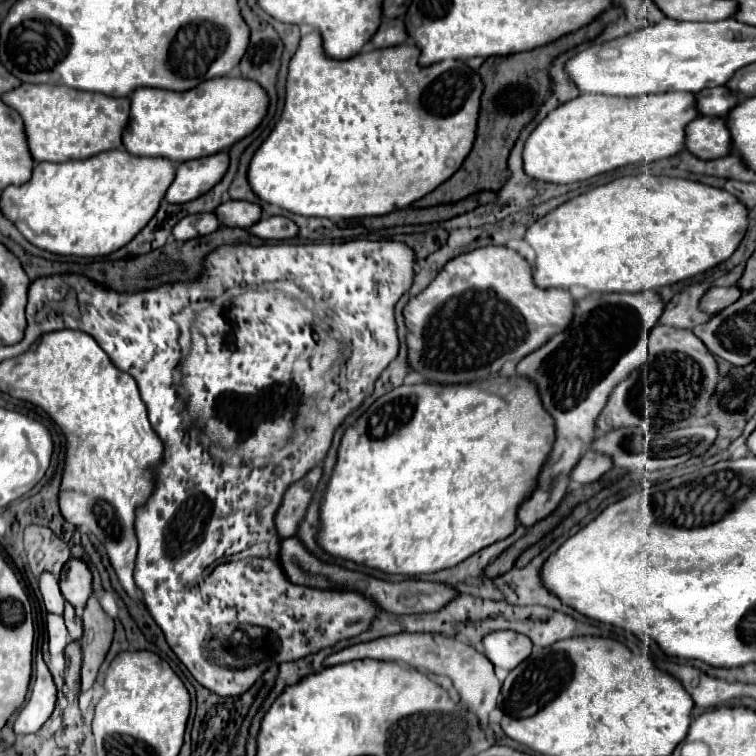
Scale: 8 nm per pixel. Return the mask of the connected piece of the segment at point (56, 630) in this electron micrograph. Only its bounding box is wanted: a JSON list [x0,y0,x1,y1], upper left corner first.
[48,614,70,658]

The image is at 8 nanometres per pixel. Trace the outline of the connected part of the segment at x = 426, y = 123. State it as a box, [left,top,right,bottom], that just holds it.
[250,32,484,218]

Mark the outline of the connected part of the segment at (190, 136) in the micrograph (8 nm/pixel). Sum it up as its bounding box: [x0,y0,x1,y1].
[122,76,270,162]

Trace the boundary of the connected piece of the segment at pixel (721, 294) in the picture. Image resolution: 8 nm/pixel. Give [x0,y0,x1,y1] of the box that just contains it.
[700,286,740,314]

